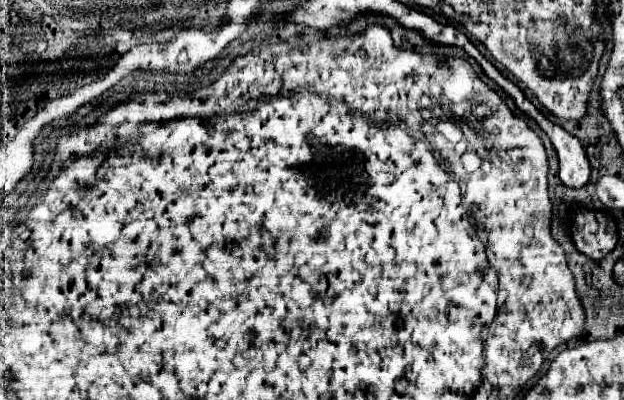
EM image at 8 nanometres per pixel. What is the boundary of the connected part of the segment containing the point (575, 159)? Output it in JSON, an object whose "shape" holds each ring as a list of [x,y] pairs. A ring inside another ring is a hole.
{"shape":[[[476,57],[478,59],[478,63],[482,63],[482,69],[484,69],[484,73],[490,77],[490,79],[494,79],[512,99],[514,99],[514,103],[518,105],[518,109],[520,111],[524,111],[528,117],[532,117],[544,131],[546,131],[546,135],[550,137],[550,141],[552,141],[552,145],[554,145],[554,149],[556,149],[556,153],[558,153],[558,161],[560,161],[560,179],[562,179],[562,183],[566,185],[566,187],[584,187],[586,183],[588,183],[588,177],[590,177],[590,165],[588,165],[588,159],[586,159],[586,153],[584,153],[584,147],[580,145],[580,141],[572,135],[572,133],[568,133],[566,129],[562,129],[560,125],[556,125],[556,123],[552,123],[526,95],[524,95],[524,91],[516,85],[516,83],[512,83],[510,79],[506,79],[490,61],[486,61],[484,57]]]}

